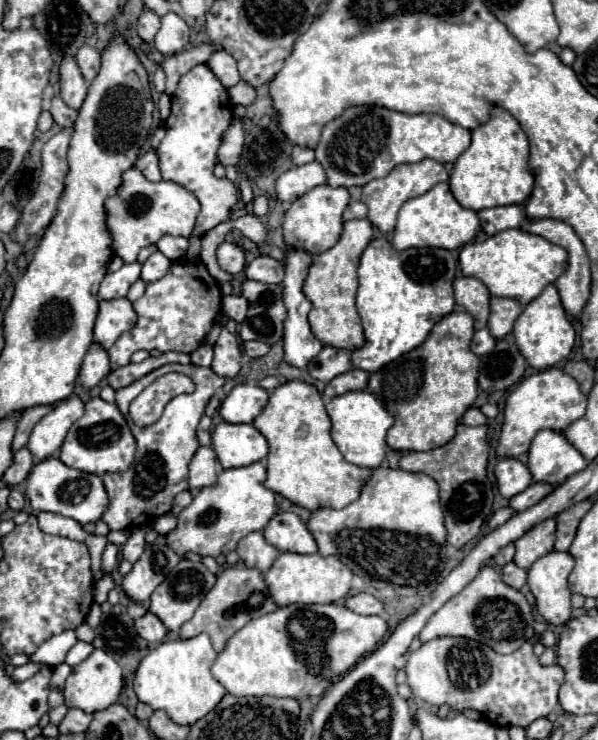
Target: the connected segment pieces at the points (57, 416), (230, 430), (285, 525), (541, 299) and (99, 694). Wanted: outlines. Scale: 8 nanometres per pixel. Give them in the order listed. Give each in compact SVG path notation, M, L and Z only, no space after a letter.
M72 395L72 397L56 403L54 411L36 423L36 427L32 429L32 435L26 443L26 447L32 451L34 459L42 461L42 459L54 455L60 449L72 423L76 419L80 419L82 415L84 415L84 401L78 395Z
M218 423L212 431L212 447L224 469L244 467L268 455L268 441L264 435L254 425L246 423Z
M292 511L276 513L264 527L264 539L278 551L294 553L316 553L316 541L308 531L306 523Z
M548 285L534 301L530 301L526 305L526 309L516 319L512 333L514 333L520 353L526 357L526 361L534 369L548 369L548 367L562 363L570 355L574 341L576 341L574 325L566 313L566 309L562 307L558 289L554 285Z
M94 649L94 653L88 659L84 659L80 665L72 667L72 673L64 685L64 699L66 699L64 703L66 703L66 707L78 707L88 713L102 711L118 701L122 685L124 685L124 681L122 681L120 665L102 649Z

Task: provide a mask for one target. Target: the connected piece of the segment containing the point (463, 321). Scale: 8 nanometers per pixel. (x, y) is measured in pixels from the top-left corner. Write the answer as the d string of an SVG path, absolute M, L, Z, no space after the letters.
M464 311L444 317L428 339L408 355L388 363L368 379L368 391L380 399L394 417L386 443L394 451L430 451L452 441L456 427L478 397L478 357L470 351L474 319Z

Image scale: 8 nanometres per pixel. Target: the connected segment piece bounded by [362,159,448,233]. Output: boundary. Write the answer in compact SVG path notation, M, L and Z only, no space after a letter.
M422 159L420 163L404 163L404 165L396 165L390 175L382 177L382 179L372 179L370 183L366 183L362 187L362 201L368 207L368 221L372 225L376 225L382 233L394 231L396 227L396 215L400 211L400 207L418 195L424 195L426 191L430 191L436 183L448 181L448 171L444 169L442 163L434 161L434 159Z

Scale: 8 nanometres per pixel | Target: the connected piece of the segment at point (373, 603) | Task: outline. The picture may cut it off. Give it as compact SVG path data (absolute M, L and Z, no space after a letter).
M358 593L354 597L348 597L344 603L350 611L360 613L360 615L382 615L384 613L384 605L382 601L378 601L374 595L370 593Z

